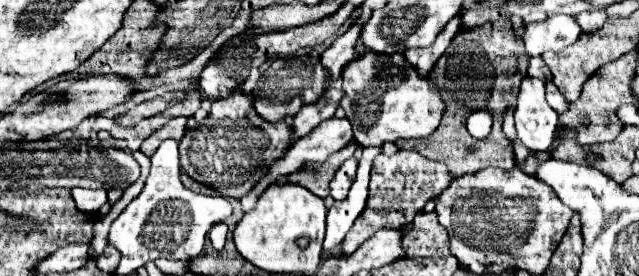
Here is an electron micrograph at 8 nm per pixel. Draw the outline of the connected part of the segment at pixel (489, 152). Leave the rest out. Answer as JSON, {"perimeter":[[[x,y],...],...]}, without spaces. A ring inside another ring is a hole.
{"perimeter":[[[509,20],[489,22],[481,28],[461,32],[431,72],[431,80],[435,76],[435,84],[441,92],[441,98],[447,104],[447,110],[443,114],[439,128],[429,138],[421,140],[423,144],[419,152],[427,158],[445,162],[451,168],[453,176],[475,174],[489,166],[497,166],[505,170],[513,168],[515,166],[513,146],[509,140],[505,140],[503,134],[503,114],[505,110],[515,108],[517,104],[519,84],[523,76],[527,76],[529,58],[531,56],[527,54],[523,40],[521,38],[517,40],[513,36],[513,28]],[[507,48],[511,48],[511,54],[507,54]],[[475,110],[489,110],[493,114],[493,130],[483,140],[473,140],[473,136],[469,136],[465,128],[467,116]],[[469,150],[473,152],[469,154]]]}

